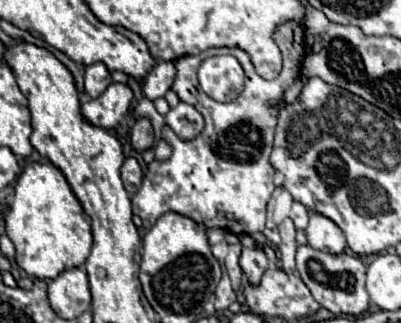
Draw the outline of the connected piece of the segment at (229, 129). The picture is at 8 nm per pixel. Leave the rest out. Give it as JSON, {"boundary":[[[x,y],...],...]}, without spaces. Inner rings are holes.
{"boundary":[[[297,22],[277,26],[275,42],[283,52],[283,70],[275,80],[265,80],[255,72],[251,58],[239,48],[211,48],[197,56],[183,56],[175,60],[177,76],[173,92],[181,102],[197,106],[205,118],[203,132],[193,140],[181,140],[169,126],[162,129],[162,138],[173,148],[167,162],[151,162],[143,186],[133,196],[133,214],[139,214],[143,226],[149,230],[159,216],[175,212],[187,216],[203,226],[215,226],[233,234],[261,234],[265,228],[267,202],[273,194],[275,168],[269,162],[275,138],[279,110],[285,108],[285,90],[299,78],[301,62],[305,58],[305,34]],[[231,54],[245,70],[245,88],[231,102],[215,102],[199,88],[197,70],[205,58]],[[271,102],[277,102],[271,106]]]}

